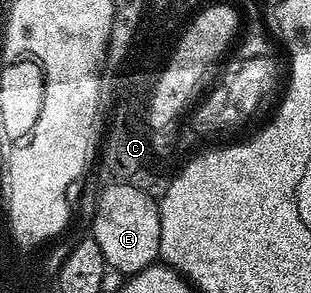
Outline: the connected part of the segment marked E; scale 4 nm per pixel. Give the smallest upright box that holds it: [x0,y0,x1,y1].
[90,187,160,276]

